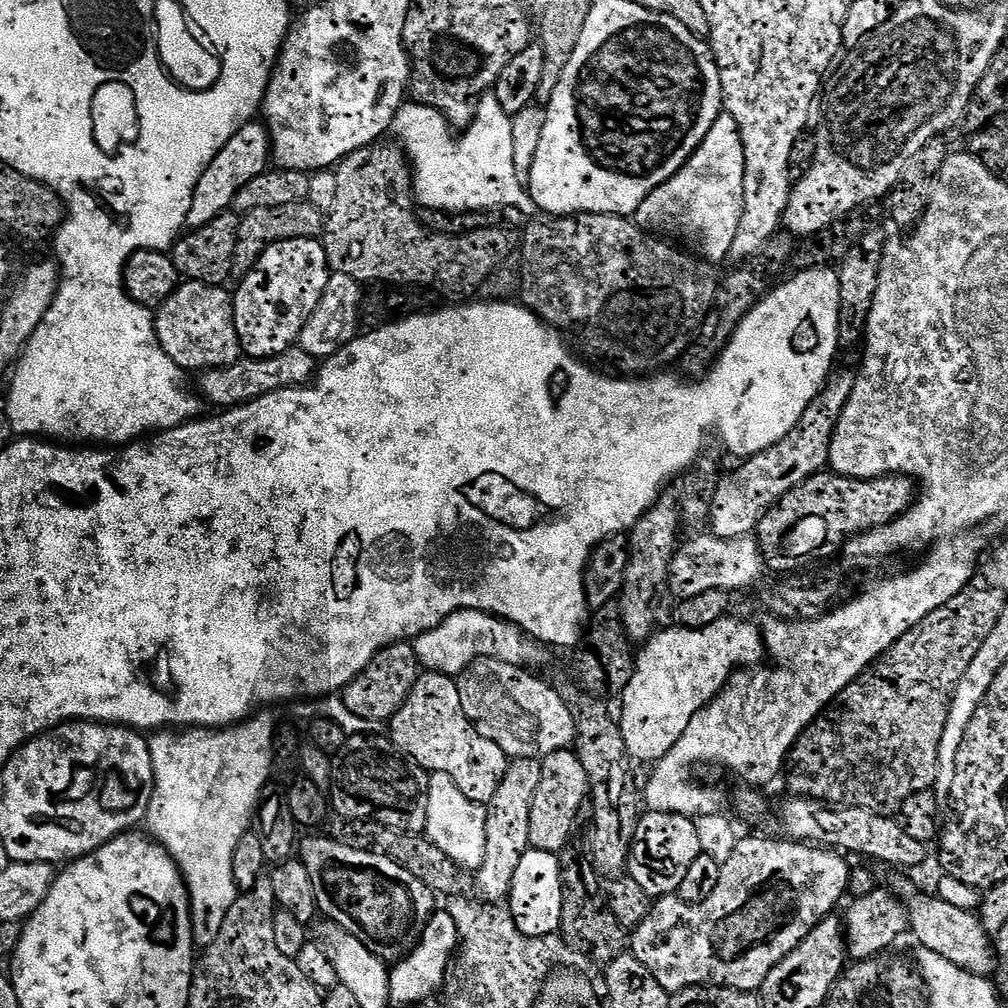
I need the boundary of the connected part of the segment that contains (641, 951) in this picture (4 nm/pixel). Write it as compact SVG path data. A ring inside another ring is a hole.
M679 895L659 897L645 919L633 929L630 936L630 952L646 968L650 969L660 986L676 995L684 989L695 987L728 988L728 960L720 960L716 952L716 936L712 936L712 912L708 912L708 900L691 905L680 901ZM708 932L708 936L704 936ZM724 972L724 976L720 976Z

